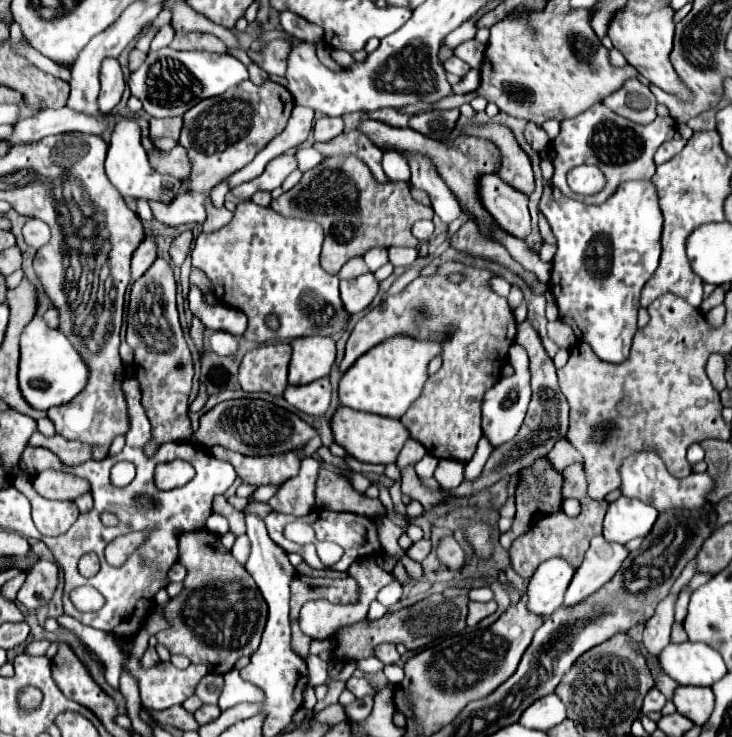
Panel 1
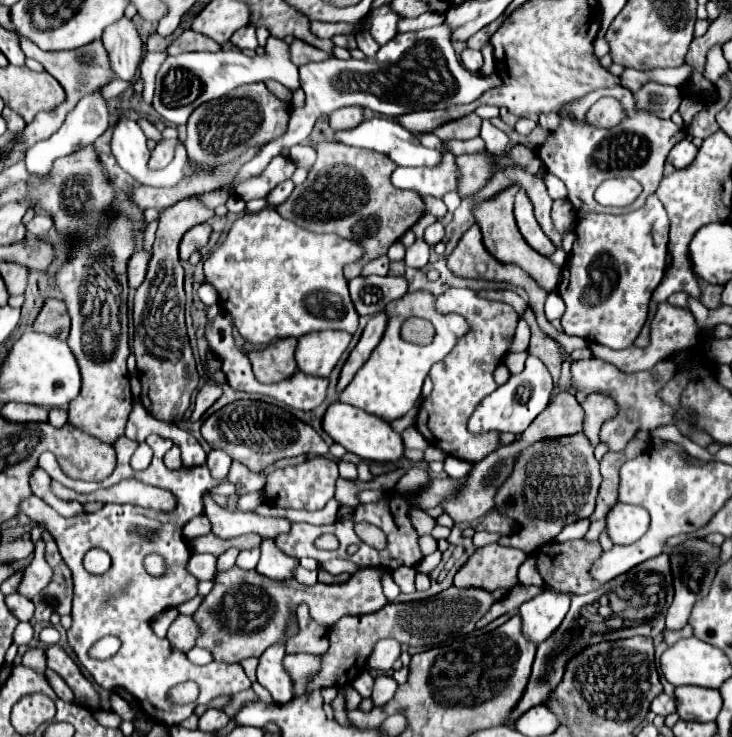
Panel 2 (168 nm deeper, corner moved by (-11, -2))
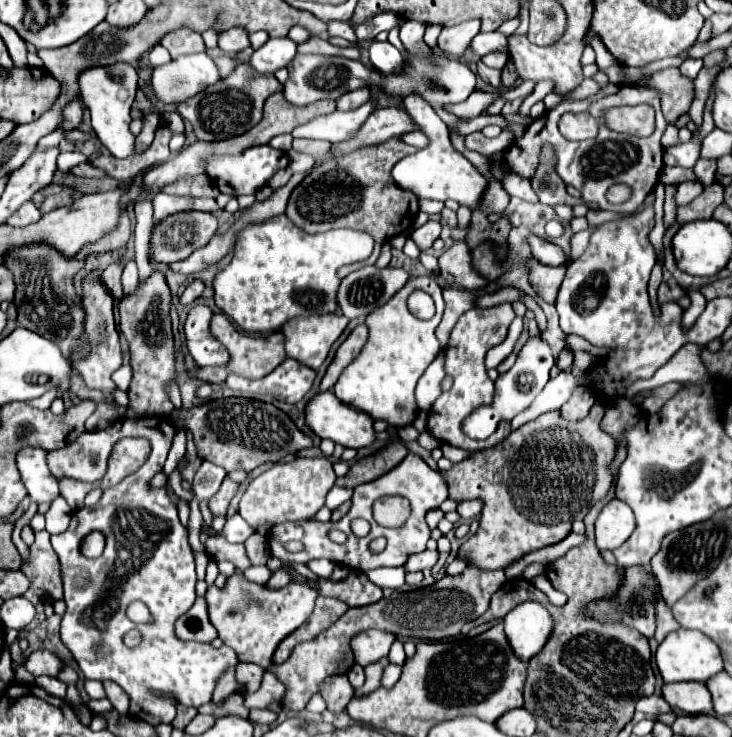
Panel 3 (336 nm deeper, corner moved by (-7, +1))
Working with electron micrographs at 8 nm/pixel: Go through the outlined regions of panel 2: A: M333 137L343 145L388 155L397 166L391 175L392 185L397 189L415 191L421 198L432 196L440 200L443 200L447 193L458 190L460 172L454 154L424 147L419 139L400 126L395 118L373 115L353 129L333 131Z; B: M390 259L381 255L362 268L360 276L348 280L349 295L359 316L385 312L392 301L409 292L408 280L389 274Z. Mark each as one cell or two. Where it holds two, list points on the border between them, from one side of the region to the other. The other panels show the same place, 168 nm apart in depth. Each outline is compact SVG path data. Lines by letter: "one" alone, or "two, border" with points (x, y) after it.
A: two, border (442, 153), (437, 165), (429, 167), (415, 165), (397, 166)
B: two, border (361, 274), (375, 274), (388, 274)

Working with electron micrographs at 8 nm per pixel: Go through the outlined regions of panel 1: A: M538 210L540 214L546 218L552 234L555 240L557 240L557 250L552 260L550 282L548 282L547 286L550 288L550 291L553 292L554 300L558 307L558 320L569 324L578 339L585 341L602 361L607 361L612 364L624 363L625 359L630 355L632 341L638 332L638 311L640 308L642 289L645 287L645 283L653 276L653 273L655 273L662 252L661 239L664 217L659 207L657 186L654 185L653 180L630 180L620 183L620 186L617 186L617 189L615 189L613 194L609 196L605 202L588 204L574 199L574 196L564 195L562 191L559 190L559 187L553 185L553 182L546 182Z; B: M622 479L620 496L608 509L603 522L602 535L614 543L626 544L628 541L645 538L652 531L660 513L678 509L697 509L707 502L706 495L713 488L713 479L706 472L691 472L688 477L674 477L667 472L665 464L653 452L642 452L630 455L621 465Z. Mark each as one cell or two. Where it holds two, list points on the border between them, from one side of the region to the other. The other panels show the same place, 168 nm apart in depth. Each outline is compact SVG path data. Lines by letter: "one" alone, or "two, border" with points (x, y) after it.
A: one
B: two, border (624, 495), (647, 502), (659, 513)

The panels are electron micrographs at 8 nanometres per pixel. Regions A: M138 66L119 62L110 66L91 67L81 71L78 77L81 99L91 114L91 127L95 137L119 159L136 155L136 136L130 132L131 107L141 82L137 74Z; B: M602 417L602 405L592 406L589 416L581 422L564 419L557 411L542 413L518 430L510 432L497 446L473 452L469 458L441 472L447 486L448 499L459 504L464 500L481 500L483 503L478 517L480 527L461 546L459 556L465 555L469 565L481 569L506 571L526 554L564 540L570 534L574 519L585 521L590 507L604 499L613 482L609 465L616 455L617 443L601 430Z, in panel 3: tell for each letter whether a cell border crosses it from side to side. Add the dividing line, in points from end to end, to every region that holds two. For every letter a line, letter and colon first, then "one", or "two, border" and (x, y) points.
A: one
B: one

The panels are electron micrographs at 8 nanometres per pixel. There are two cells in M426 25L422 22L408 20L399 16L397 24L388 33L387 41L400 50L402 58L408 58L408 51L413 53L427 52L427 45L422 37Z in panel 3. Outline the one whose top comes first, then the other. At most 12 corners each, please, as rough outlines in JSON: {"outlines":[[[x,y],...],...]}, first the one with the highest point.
{"outlines":[[[399,16],[397,24],[388,33],[387,41],[400,50],[402,58],[408,58],[408,50],[399,37],[399,28],[406,18]],[[406,19],[399,28],[405,48],[427,52],[422,37],[426,25]]]}

